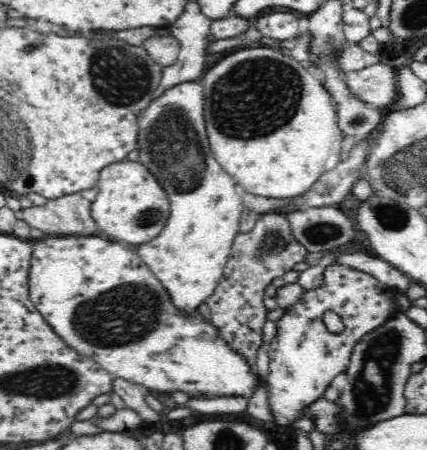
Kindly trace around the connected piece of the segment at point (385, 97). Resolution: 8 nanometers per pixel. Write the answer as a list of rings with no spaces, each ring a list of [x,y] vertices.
[[[377,63],[361,71],[345,72],[344,77],[351,93],[377,109],[398,101],[397,71],[388,64]]]

